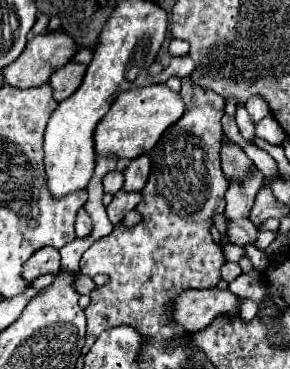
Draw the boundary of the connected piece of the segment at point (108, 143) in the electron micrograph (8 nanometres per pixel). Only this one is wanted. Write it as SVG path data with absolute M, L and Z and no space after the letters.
M153 84L145 88L135 88L135 90L125 90L121 96L111 104L109 112L103 116L103 120L95 128L95 154L97 156L117 156L117 158L127 158L133 160L145 152L149 152L165 128L175 124L183 116L183 102L181 96L173 90L169 90L165 84Z

